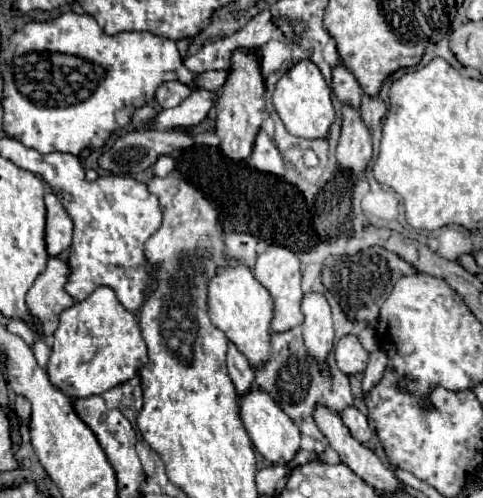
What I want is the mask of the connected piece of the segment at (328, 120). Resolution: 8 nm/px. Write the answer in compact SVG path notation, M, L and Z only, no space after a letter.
M301 60L291 66L291 70L277 82L273 92L273 106L283 120L285 128L299 138L327 138L329 128L335 122L335 110L331 104L331 90L321 76L319 68L311 60Z

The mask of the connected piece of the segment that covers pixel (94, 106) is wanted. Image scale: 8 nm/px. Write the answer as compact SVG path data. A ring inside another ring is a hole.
M67 12L51 22L29 22L23 30L1 42L3 62L3 130L41 154L67 152L79 154L85 148L101 148L113 132L129 124L133 112L155 98L155 90L169 80L183 82L197 90L199 74L187 70L169 38L153 36L149 32L121 32L109 36L89 14Z

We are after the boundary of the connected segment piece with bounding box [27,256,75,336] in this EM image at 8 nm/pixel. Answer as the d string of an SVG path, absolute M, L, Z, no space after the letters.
M49 258L45 272L27 292L27 308L43 324L43 334L51 336L59 324L59 314L73 306L73 296L67 294L65 282L69 280L71 266L65 258Z

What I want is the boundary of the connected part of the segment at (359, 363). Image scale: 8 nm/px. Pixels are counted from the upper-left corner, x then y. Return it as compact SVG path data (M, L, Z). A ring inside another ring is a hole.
M347 334L335 346L335 360L345 374L357 374L367 368L369 352L361 346L357 336Z

